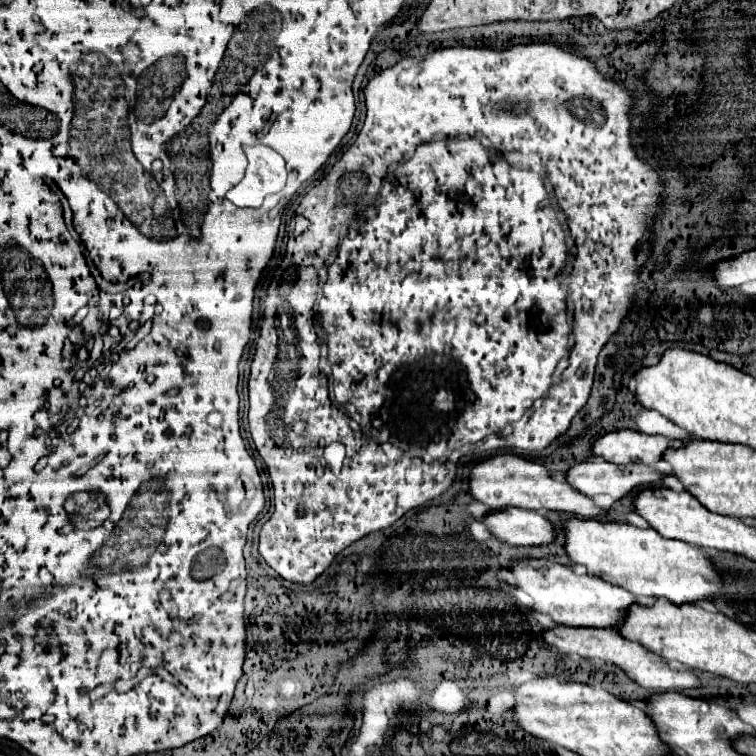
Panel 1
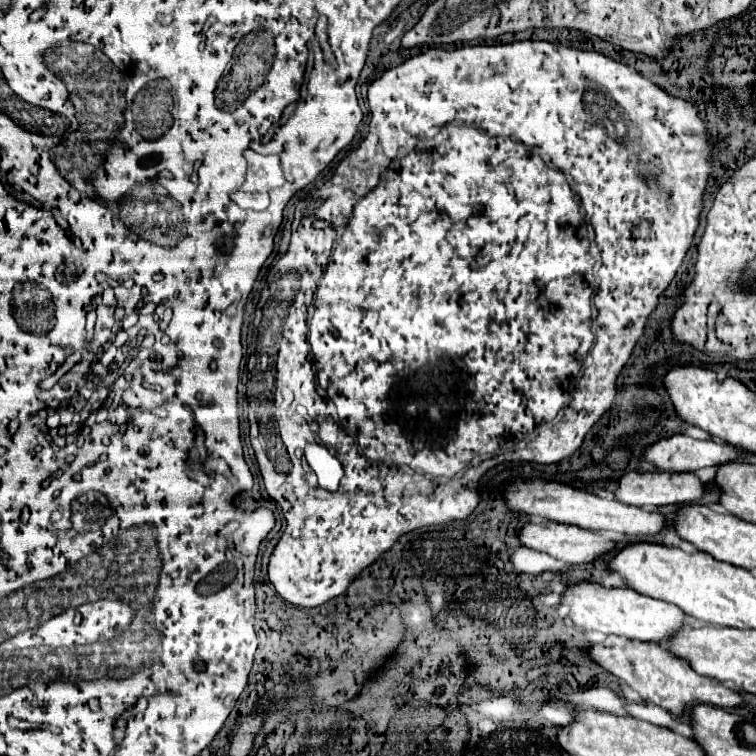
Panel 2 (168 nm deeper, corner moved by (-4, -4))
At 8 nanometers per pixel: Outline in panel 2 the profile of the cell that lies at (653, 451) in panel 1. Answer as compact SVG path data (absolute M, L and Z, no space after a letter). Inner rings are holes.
M676 434L666 440L658 440L644 452L644 460L656 470L694 472L704 466L722 466L742 458L746 450L732 446L724 440L694 440L684 434Z

